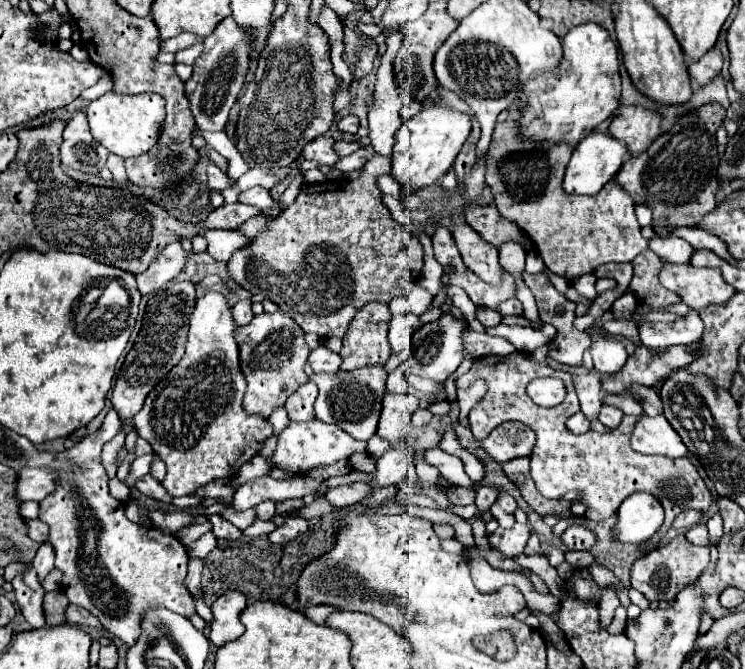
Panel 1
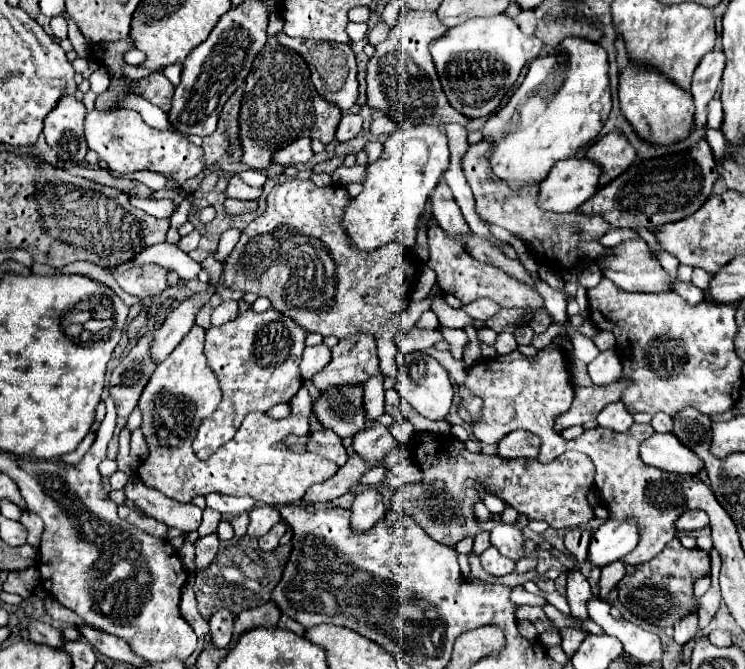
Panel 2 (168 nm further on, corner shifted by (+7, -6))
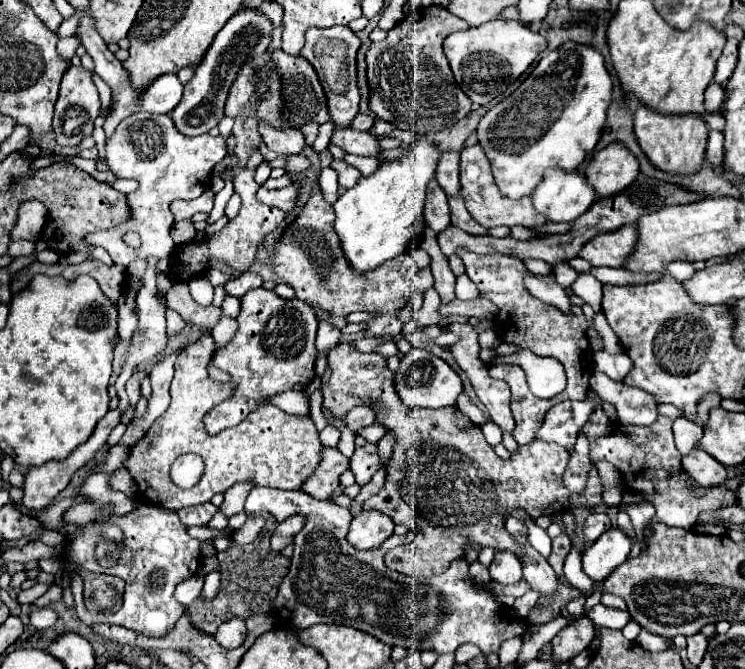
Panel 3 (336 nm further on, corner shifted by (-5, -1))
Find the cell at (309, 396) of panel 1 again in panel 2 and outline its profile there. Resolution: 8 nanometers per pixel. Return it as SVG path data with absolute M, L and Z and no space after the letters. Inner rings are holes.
M194 326L176 350L158 364L152 380L140 396L140 428L150 450L148 458L138 468L140 480L176 502L190 502L194 496L220 492L228 496L250 496L270 506L282 506L298 502L312 484L332 478L338 472L338 466L330 460L312 454L286 452L286 448L274 448L274 444L282 442L286 434L310 432L308 418L312 414L312 398L304 386L292 398L290 416L272 420L267 413L251 412L244 418L234 438L218 448L210 460L202 462L196 458L192 440L198 434L198 426L222 402L218 378L212 368L208 368L208 360L204 356L204 336L206 330L202 326Z

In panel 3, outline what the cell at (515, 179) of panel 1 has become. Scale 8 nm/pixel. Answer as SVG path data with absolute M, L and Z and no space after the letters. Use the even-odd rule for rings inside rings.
M472 145L472 147L464 147L460 153L460 187L462 187L462 195L466 201L466 209L468 213L486 229L490 227L514 227L514 225L524 225L524 227L536 227L536 225L544 225L546 219L536 215L536 209L532 207L532 199L524 197L520 201L512 201L512 199L504 199L492 179L492 169L490 163L482 151L480 145Z

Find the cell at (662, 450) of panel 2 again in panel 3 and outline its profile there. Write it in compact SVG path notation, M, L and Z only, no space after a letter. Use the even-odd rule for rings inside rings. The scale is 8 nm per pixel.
M694 449L692 455L682 457L682 467L690 479L700 483L702 487L718 487L726 481L724 465L716 463L708 453Z

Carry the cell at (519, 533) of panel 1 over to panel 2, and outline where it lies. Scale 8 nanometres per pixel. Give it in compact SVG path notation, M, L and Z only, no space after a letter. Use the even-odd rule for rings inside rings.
M494 546L486 548L480 554L480 560L482 560L482 568L494 576L504 576L504 574L510 574L514 570L514 562L510 558L504 558Z

